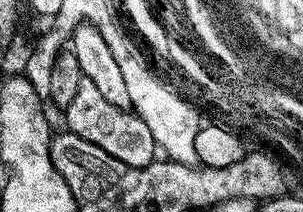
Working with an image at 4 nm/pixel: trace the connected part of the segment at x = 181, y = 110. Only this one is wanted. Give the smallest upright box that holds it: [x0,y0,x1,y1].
[113,37,202,166]

